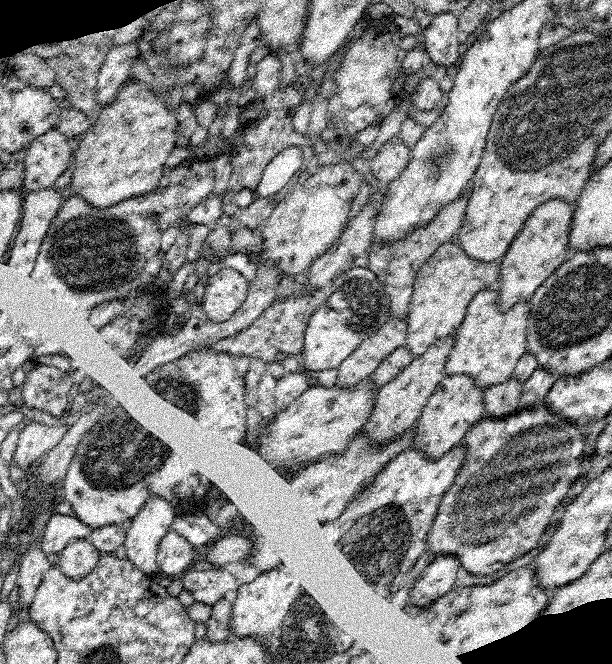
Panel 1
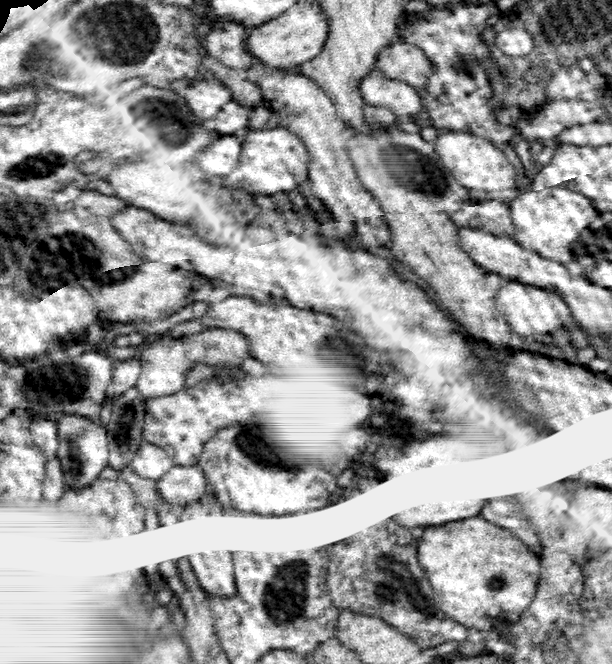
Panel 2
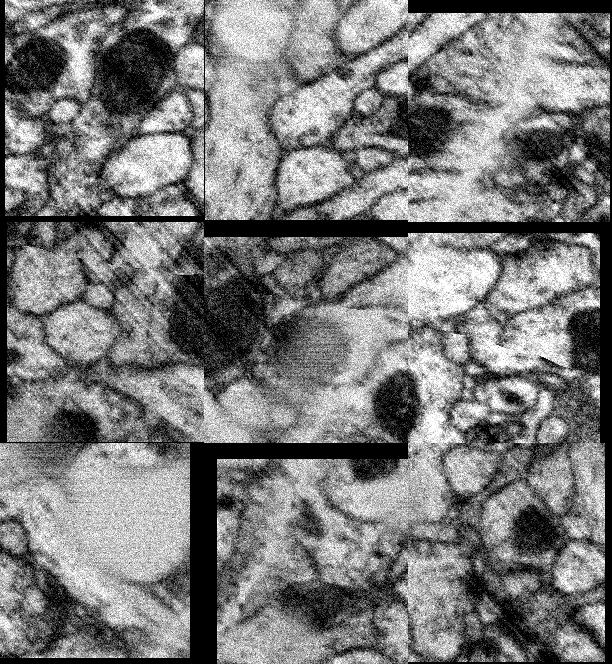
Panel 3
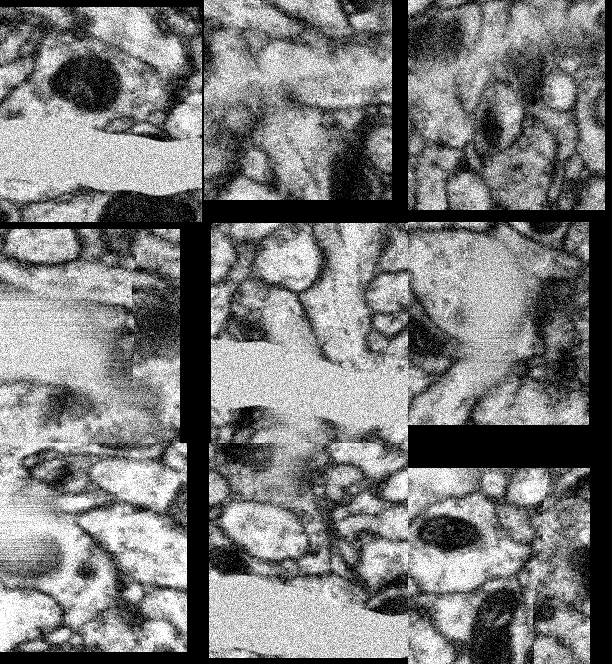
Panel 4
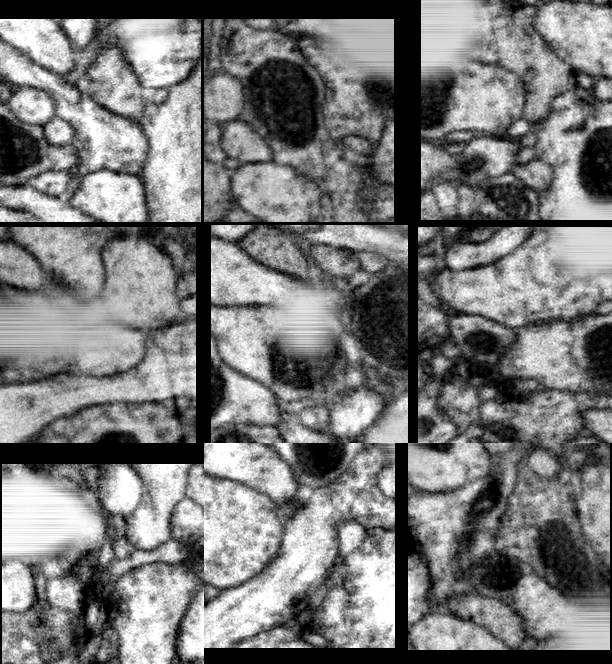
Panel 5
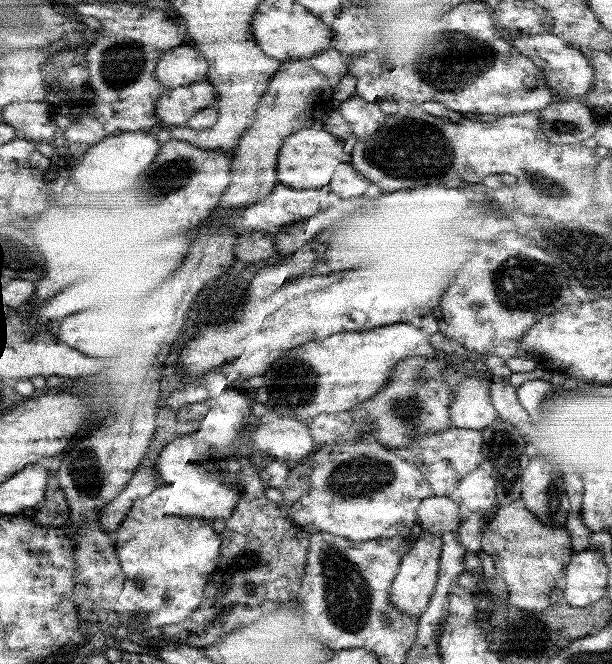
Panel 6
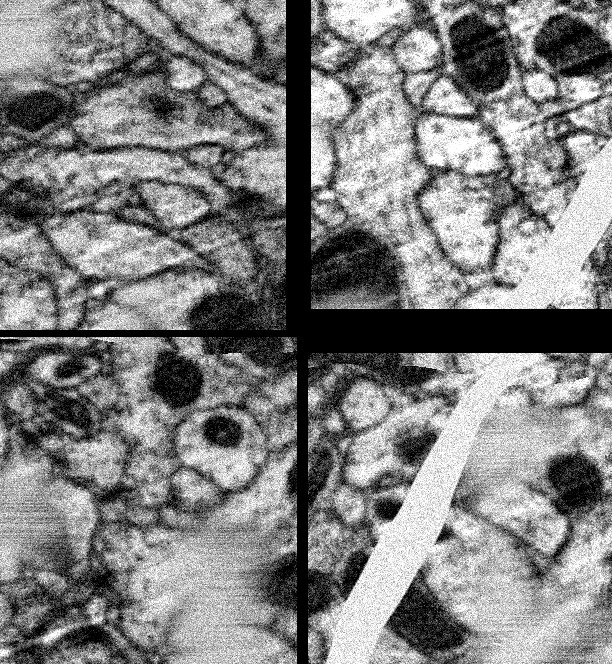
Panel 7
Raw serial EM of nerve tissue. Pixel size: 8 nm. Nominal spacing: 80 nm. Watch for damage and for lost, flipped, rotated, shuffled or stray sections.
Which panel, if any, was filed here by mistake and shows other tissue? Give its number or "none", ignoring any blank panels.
1

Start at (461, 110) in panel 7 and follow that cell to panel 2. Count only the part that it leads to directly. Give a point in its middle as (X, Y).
(402, 100)

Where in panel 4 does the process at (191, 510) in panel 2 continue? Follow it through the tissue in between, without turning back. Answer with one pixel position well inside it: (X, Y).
(428, 655)

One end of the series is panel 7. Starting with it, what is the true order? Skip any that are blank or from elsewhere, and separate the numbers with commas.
7, 3, 5, 4, 6, 2

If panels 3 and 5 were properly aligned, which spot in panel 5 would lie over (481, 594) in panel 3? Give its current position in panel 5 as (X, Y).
(104, 612)

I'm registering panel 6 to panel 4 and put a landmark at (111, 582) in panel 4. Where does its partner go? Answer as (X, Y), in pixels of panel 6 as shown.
(454, 316)

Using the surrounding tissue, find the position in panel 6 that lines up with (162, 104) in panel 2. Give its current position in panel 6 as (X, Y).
(407, 132)

